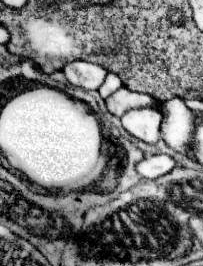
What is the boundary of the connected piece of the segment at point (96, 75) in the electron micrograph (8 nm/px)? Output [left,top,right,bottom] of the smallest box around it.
[62,61,108,89]

